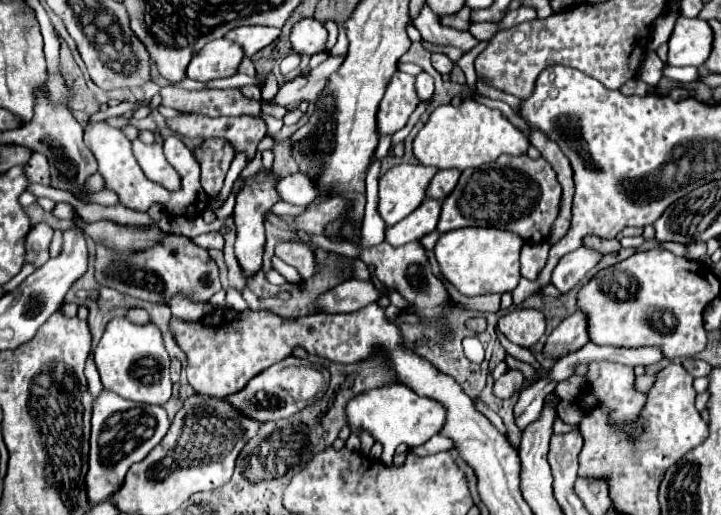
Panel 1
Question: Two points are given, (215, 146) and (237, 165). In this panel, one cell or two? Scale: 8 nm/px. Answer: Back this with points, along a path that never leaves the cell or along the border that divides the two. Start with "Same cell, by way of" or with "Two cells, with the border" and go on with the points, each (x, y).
Two cells, with the border (210, 199), (216, 197), (220, 193), (224, 185), (226, 174), (228, 173), (230, 165), (237, 152)

